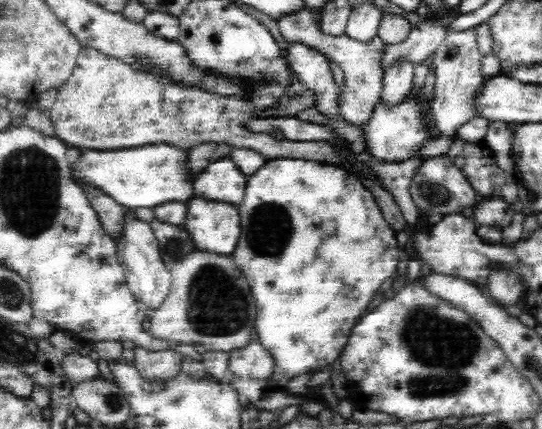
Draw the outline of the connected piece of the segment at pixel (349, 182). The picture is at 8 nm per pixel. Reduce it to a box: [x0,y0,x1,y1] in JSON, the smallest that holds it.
[230,158,402,388]

